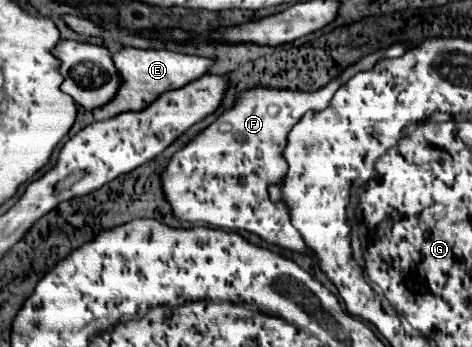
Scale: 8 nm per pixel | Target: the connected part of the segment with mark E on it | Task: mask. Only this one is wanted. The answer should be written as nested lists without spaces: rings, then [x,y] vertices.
[[[122,48],[120,52],[114,52],[112,62],[114,62],[122,82],[118,86],[116,96],[108,104],[92,110],[96,120],[106,120],[106,118],[112,118],[126,110],[146,108],[148,104],[152,104],[152,100],[156,100],[156,96],[160,96],[168,90],[182,88],[184,84],[204,76],[212,66],[212,60],[208,60],[208,58],[178,54],[178,52],[170,52],[170,50],[138,50],[138,48]]]

